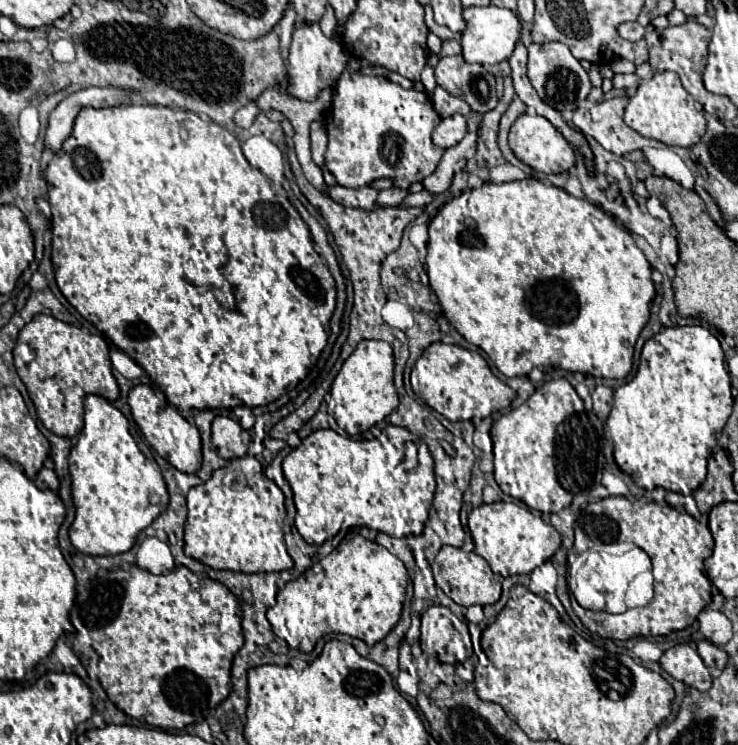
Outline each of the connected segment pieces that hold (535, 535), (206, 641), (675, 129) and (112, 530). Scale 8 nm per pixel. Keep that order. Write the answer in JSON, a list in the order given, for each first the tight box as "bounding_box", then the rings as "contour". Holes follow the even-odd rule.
[{"bounding_box":[468,501,562,577],"contour":[[[498,501],[490,505],[484,503],[472,509],[472,513],[468,515],[468,529],[476,545],[474,551],[488,561],[496,577],[532,573],[562,545],[560,533],[550,523],[544,523],[529,508],[515,502]]]},{"bounding_box":[72,565,242,729],"contour":[[[132,565],[128,571],[110,569],[104,577],[80,591],[72,609],[72,623],[80,635],[92,639],[100,655],[98,679],[110,701],[126,715],[160,729],[184,729],[210,715],[232,691],[232,659],[242,649],[242,627],[236,597],[218,581],[202,581],[186,567],[168,575],[152,575]]]},{"bounding_box":[624,71,706,147],"contour":[[[672,71],[654,73],[650,81],[640,83],[640,87],[636,89],[636,93],[630,97],[626,105],[624,123],[630,129],[638,131],[642,137],[656,139],[656,141],[662,141],[664,145],[674,145],[674,147],[692,147],[706,133],[704,115],[696,111],[694,99],[682,87],[680,77]]]},{"bounding_box":[70,395,168,555],"contour":[[[88,395],[84,409],[84,429],[70,451],[72,499],[76,505],[70,541],[86,555],[118,555],[128,551],[140,531],[164,511],[168,503],[166,483],[150,447],[122,411],[100,395]],[[152,495],[160,497],[160,505],[150,501]]]}]

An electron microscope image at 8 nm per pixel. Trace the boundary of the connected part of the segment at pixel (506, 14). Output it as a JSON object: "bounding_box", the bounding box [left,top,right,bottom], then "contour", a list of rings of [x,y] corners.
{"bounding_box":[462,5,522,65],"contour":[[[496,5],[468,7],[464,9],[464,19],[468,21],[468,27],[462,33],[462,55],[468,63],[496,65],[504,59],[510,59],[510,55],[516,49],[516,43],[522,37],[522,21],[514,11]]]}

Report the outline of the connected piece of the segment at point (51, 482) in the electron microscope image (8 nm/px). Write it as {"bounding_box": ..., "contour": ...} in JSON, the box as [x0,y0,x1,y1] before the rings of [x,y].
{"bounding_box":[37,467,59,491],"contour":[[[43,467],[37,475],[37,478],[52,491],[57,491],[59,488],[59,480],[54,470]]]}

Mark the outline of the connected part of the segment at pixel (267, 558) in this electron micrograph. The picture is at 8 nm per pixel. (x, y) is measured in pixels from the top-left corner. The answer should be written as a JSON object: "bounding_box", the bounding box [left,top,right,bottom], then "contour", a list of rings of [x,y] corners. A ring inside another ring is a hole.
{"bounding_box":[184,457,294,573],"contour":[[[254,457],[230,461],[228,467],[214,471],[206,483],[190,489],[184,553],[212,569],[230,569],[242,573],[292,569],[294,561],[284,543],[284,517],[284,493],[264,475],[262,465]],[[238,471],[244,477],[242,483],[236,479]]]}

